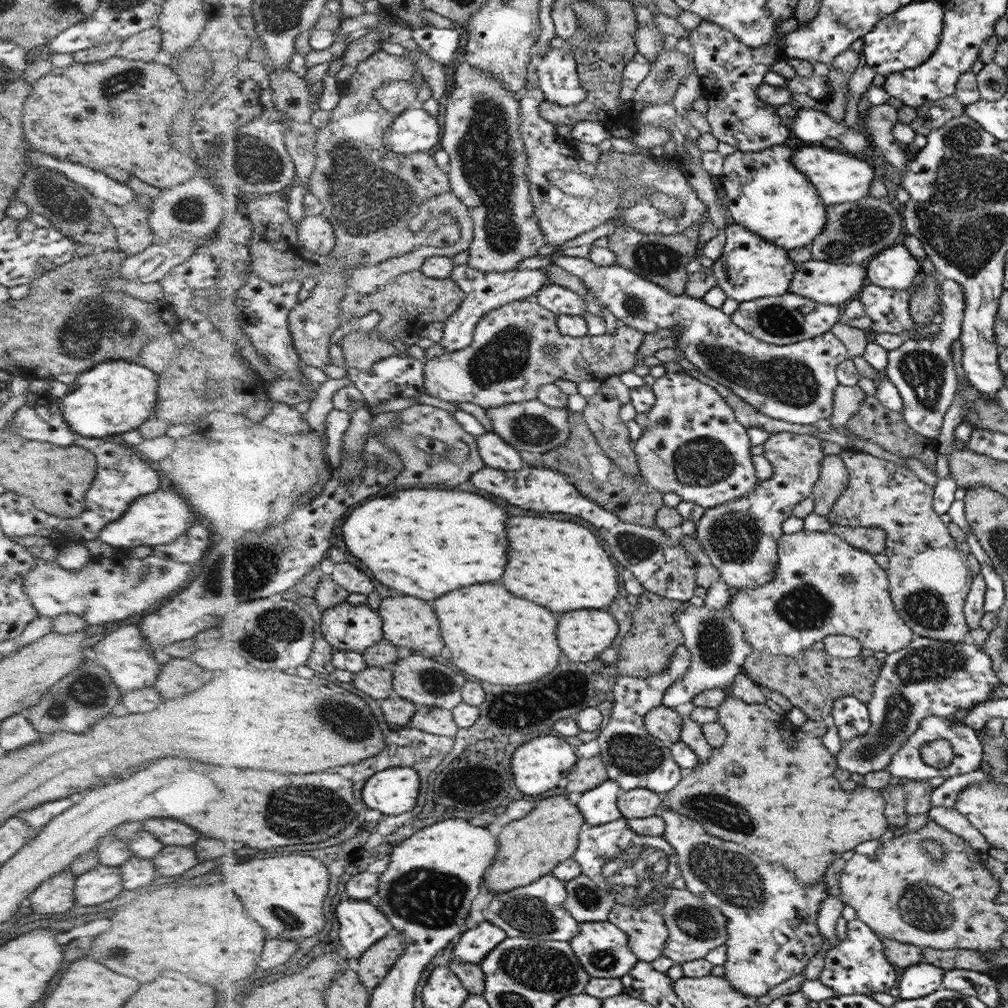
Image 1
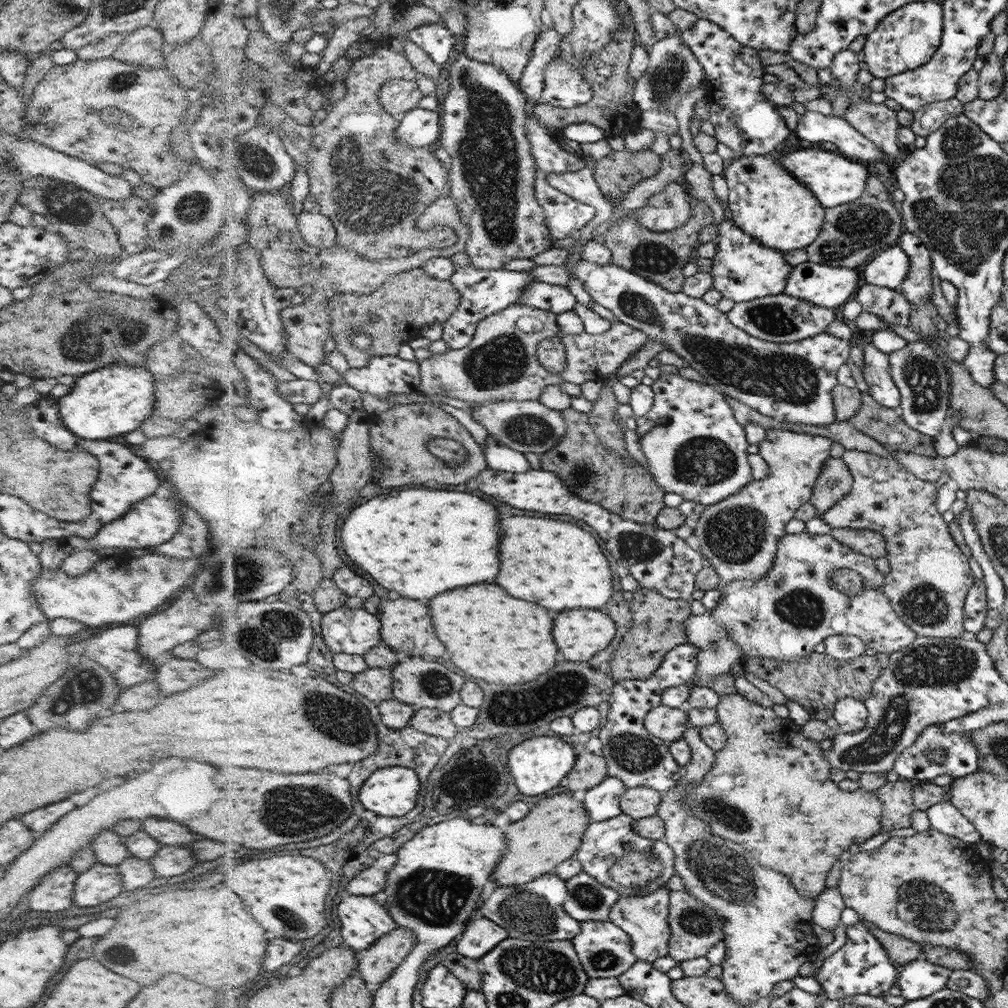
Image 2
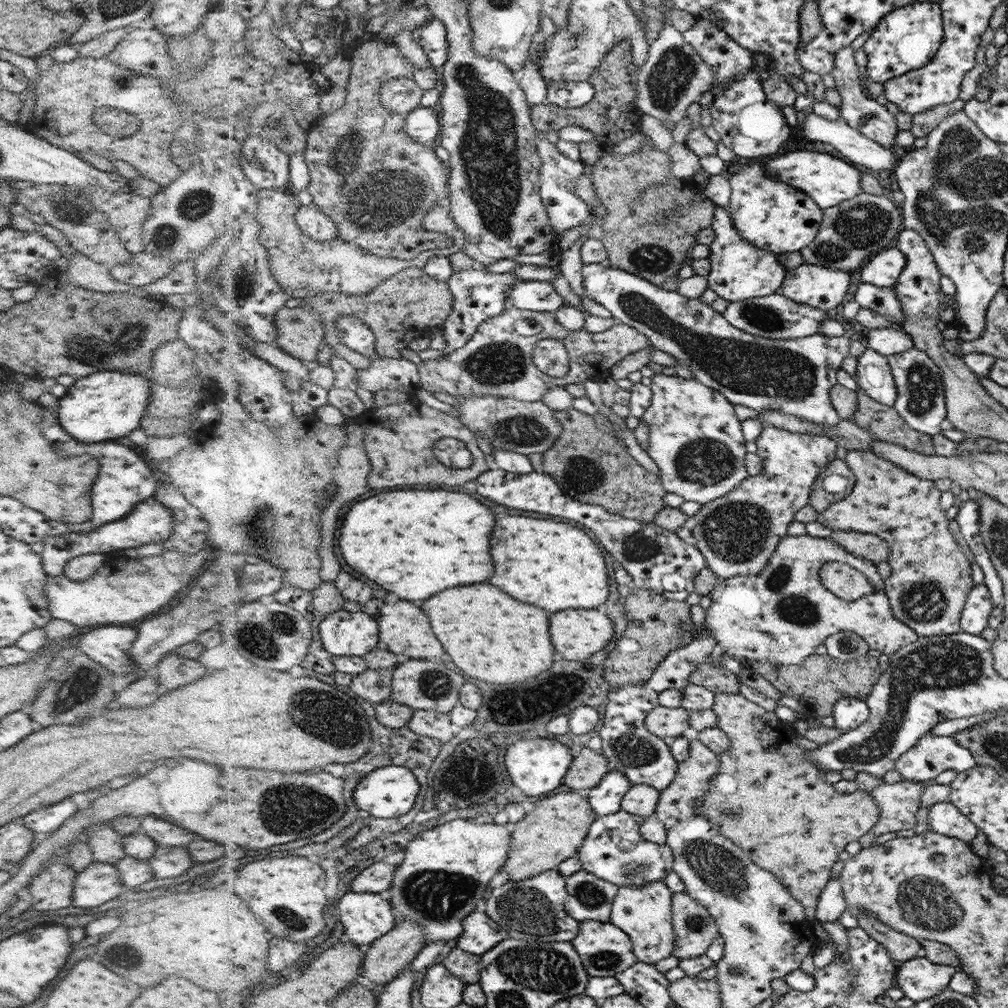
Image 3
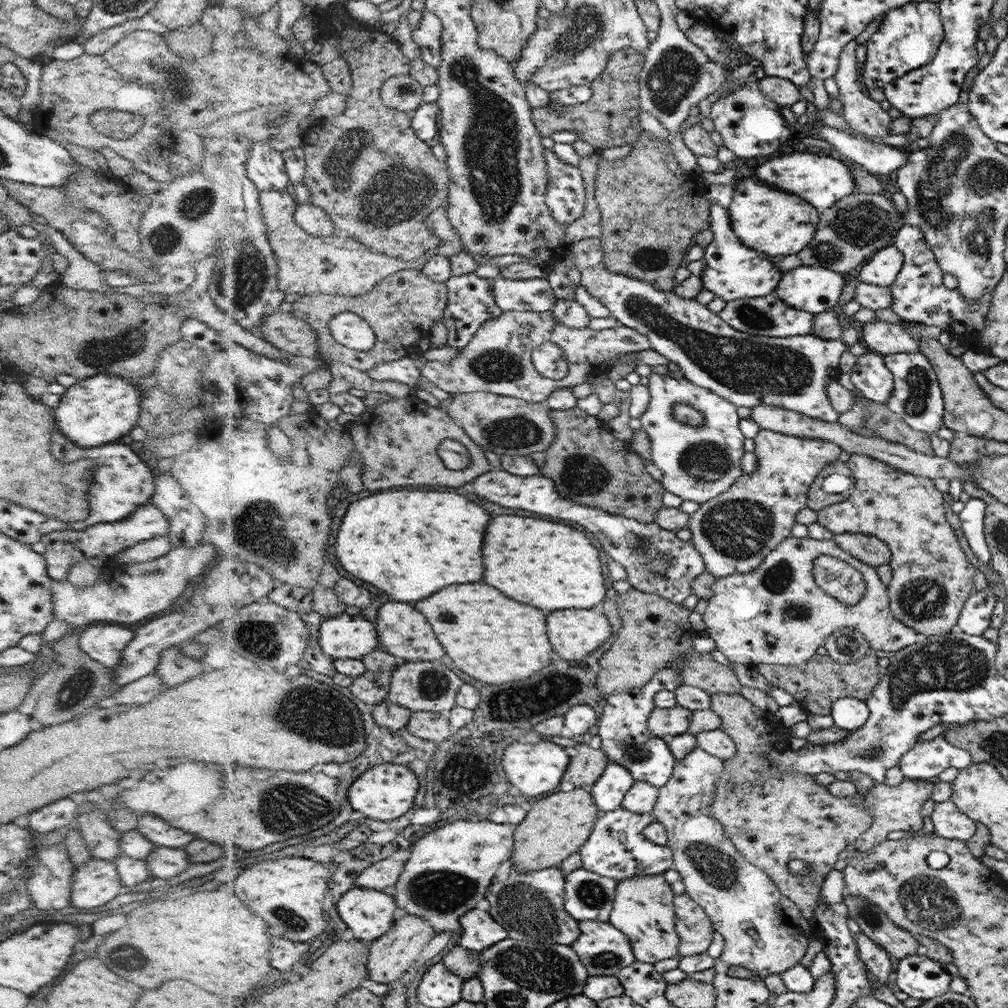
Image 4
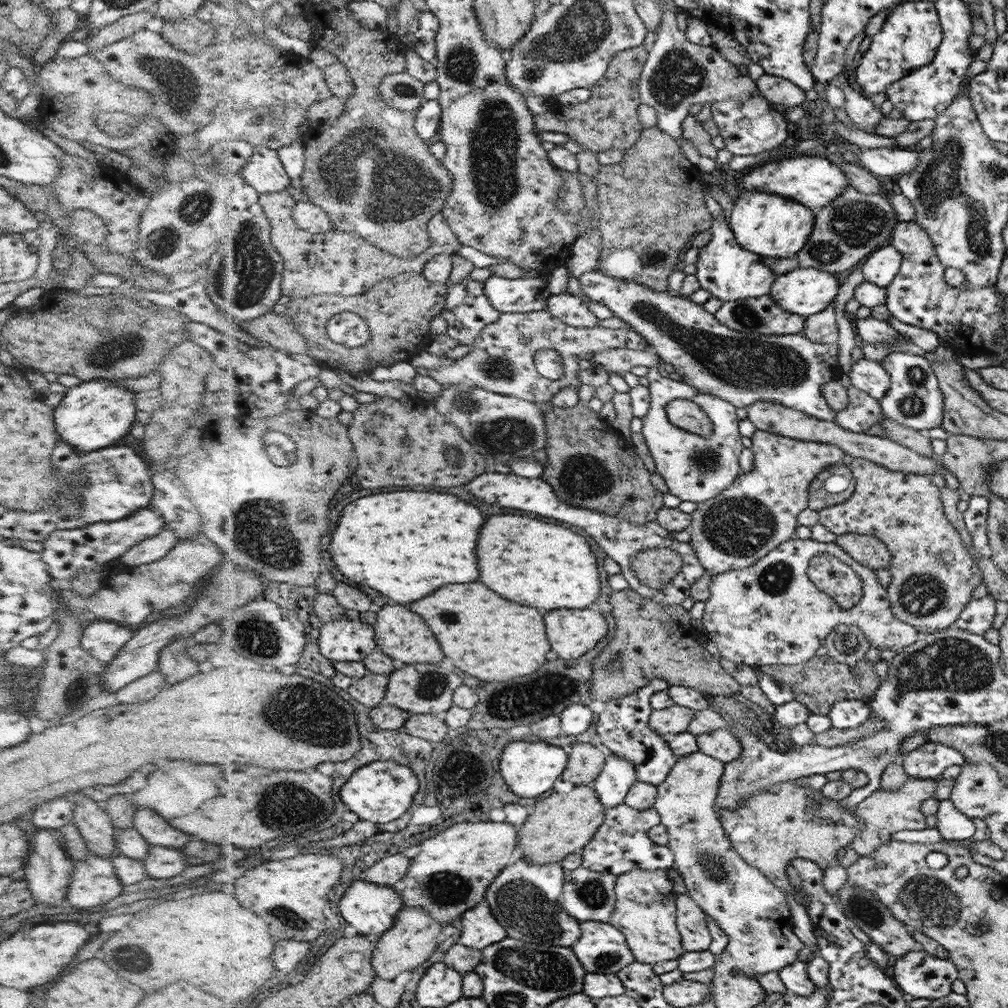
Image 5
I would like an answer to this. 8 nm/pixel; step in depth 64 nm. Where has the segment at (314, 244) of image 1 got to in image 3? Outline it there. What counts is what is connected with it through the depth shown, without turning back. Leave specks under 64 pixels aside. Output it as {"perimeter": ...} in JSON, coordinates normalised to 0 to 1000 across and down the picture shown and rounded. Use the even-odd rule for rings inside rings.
{"perimeter":[[[314,203],[300,204],[295,217],[302,232],[311,238],[325,240],[337,236],[334,219]]]}

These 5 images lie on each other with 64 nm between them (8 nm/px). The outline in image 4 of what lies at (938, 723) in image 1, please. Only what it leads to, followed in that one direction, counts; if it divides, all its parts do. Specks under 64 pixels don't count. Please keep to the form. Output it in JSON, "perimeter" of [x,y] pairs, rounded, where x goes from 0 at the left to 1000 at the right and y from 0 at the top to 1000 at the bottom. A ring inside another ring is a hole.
{"perimeter":[[[937,731],[925,734],[909,735],[899,748],[893,751],[891,762],[899,773],[930,774],[930,770],[938,762],[956,764],[964,758],[960,745],[944,739]]]}

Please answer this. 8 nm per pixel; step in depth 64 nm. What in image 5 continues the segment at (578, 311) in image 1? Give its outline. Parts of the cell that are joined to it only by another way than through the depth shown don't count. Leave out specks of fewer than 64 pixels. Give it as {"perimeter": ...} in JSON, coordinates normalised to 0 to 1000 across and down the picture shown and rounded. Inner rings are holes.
{"perimeter":[[[488,273],[480,280],[488,308],[497,311],[542,309],[546,292],[544,278],[537,274],[508,277]]]}

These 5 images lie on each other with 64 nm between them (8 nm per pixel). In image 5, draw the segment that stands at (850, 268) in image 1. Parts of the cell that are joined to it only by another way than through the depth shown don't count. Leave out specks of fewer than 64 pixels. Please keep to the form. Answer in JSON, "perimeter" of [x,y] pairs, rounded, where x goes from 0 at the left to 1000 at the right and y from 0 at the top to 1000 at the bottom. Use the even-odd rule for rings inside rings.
{"perimeter":[[[793,264],[772,273],[762,293],[776,307],[801,314],[821,306],[831,288],[833,280],[827,271]]]}

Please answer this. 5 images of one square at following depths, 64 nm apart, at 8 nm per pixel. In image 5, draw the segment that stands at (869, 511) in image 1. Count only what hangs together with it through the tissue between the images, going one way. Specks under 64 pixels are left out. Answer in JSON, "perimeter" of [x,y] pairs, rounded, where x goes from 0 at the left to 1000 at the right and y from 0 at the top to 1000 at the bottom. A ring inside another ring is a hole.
{"perimeter":[[[847,453],[841,463],[847,473],[847,489],[838,498],[815,503],[812,507],[812,519],[828,531],[853,529],[868,532],[881,543],[885,557],[881,563],[884,577],[879,585],[883,591],[884,605],[889,605],[889,609],[897,613],[897,618],[901,617],[915,630],[933,628],[946,621],[960,597],[963,597],[966,583],[974,578],[975,566],[952,538],[952,530],[944,518],[938,516],[931,482],[925,480],[923,472],[884,467],[863,455]]]}

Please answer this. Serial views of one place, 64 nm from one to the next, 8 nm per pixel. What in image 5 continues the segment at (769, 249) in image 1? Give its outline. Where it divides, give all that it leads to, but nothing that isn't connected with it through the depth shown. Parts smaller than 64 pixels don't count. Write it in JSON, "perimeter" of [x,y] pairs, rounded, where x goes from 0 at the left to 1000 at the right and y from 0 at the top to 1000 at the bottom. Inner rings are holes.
{"perimeter":[[[702,184],[698,197],[701,199],[702,208],[705,209],[708,220],[704,226],[705,240],[693,248],[690,260],[691,269],[689,273],[695,286],[701,288],[706,295],[710,295],[719,301],[764,292],[772,273],[760,262],[758,254],[734,244],[725,228],[722,215],[716,214],[716,205],[706,193],[708,193],[706,187]]]}

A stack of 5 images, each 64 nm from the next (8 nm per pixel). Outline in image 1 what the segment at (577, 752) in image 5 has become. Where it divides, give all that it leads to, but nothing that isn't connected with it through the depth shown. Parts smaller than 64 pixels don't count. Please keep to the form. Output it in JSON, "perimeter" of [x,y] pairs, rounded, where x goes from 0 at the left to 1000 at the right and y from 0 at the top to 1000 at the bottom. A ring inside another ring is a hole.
{"perimeter":[[[593,750],[587,752],[575,752],[574,756],[562,770],[562,777],[559,779],[560,787],[579,787],[582,784],[590,783],[603,773],[602,759]]]}

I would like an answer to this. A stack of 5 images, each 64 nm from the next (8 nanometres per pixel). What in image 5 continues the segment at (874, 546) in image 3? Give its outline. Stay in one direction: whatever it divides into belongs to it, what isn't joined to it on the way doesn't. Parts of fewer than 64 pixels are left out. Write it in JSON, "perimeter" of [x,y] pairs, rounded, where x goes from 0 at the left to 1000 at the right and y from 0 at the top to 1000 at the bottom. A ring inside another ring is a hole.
{"perimeter":[[[839,529],[830,531],[828,538],[849,554],[849,557],[865,565],[882,563],[885,557],[881,543],[868,532]]]}

